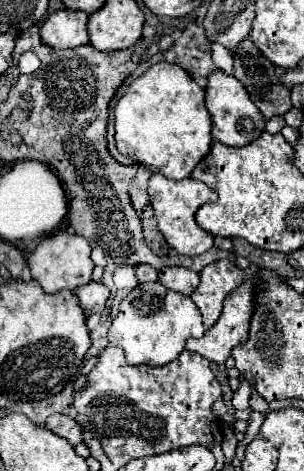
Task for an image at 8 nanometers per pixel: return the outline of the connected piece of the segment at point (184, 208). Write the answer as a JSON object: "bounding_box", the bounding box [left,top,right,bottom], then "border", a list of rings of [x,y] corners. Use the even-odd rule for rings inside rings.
{"bounding_box":[149,174,217,256],"border":[[[153,174],[149,180],[149,200],[155,210],[157,226],[171,248],[175,248],[179,254],[185,254],[185,256],[199,256],[199,254],[207,252],[209,248],[213,248],[215,236],[205,232],[195,222],[195,212],[199,210],[199,206],[203,206],[205,202],[217,200],[217,194],[211,188],[207,188],[205,184],[201,184],[197,180],[189,180],[189,178],[173,180],[163,174]]]}

